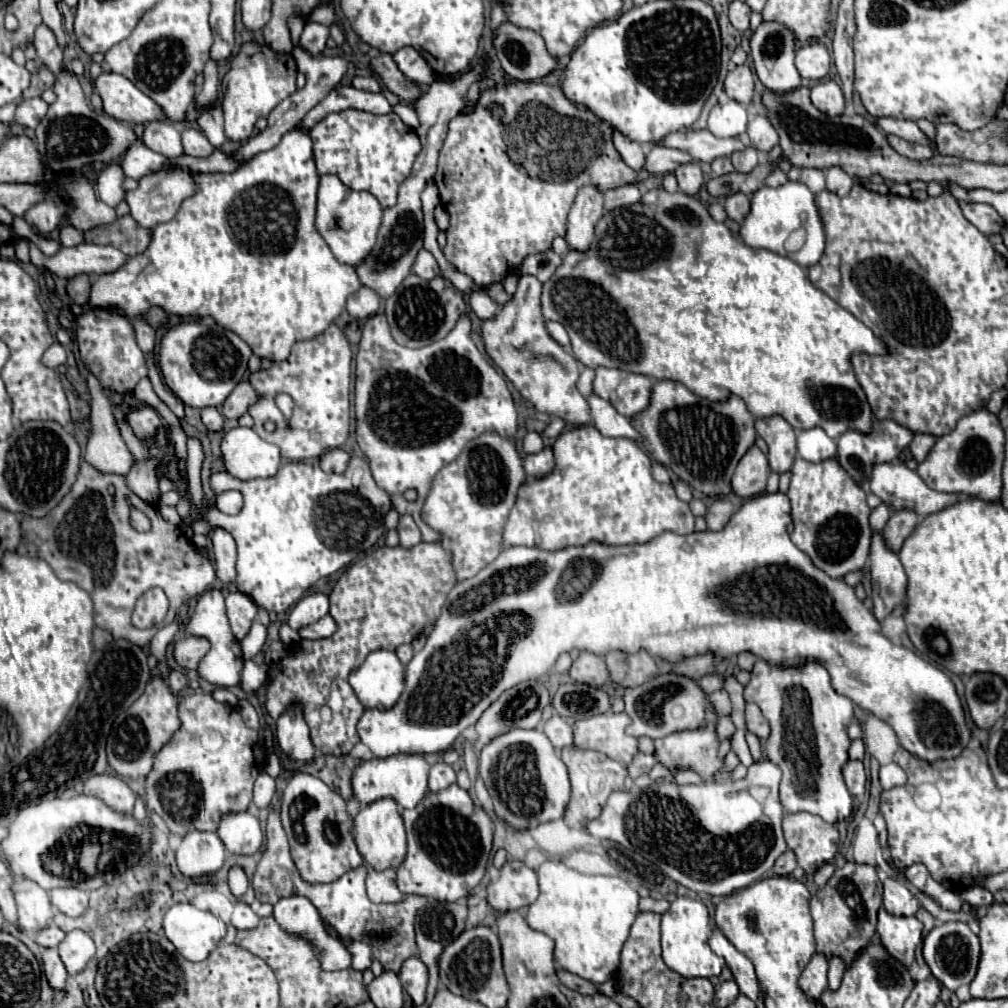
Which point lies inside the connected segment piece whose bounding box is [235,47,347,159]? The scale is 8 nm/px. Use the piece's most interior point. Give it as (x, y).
(323, 74)

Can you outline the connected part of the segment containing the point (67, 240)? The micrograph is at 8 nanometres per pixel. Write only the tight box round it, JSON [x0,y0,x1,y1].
[61,227,83,247]

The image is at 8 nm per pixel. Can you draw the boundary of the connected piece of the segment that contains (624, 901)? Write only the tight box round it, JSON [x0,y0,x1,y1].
[527,861,639,983]

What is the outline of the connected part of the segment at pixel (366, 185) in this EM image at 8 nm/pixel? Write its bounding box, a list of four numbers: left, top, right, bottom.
[309,109,419,209]

